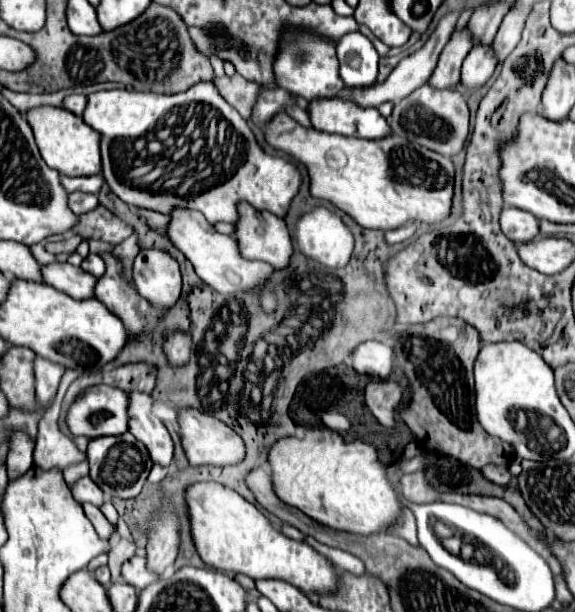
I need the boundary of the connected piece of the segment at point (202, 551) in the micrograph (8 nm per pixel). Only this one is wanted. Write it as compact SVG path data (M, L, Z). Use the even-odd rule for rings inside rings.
M195 482L187 486L191 538L199 558L221 572L241 572L251 578L279 578L305 592L337 590L337 570L311 546L295 542L277 532L269 520L235 490L217 482Z

